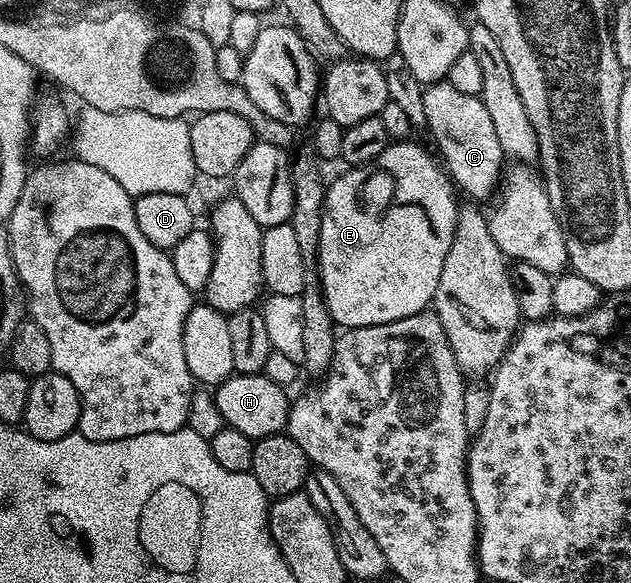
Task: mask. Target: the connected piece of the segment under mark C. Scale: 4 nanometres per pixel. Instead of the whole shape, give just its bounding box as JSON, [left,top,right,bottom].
[422,82,506,201]

